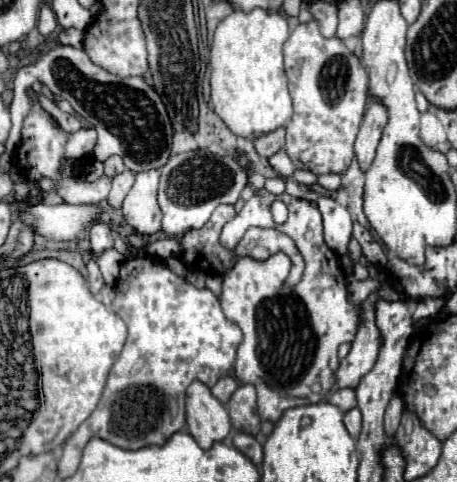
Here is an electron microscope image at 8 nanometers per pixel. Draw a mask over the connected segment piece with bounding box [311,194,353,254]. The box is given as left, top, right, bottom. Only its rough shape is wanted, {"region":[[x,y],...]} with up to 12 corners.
{"region":[[311,196],[323,216],[325,242],[347,252],[353,236],[351,212],[329,196]]}

